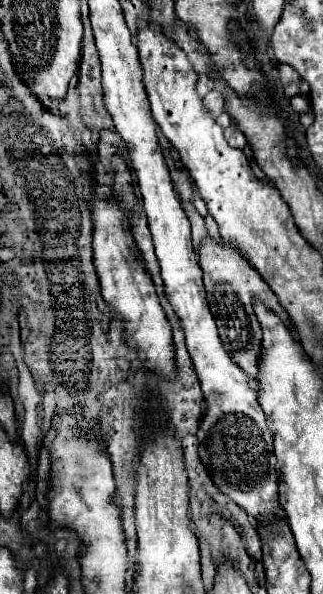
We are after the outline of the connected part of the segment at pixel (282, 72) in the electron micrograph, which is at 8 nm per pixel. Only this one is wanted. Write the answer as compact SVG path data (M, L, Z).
M279 64L279 84L281 84L281 94L285 100L291 100L295 94L299 94L299 82L301 78L295 74L295 70L287 64Z

